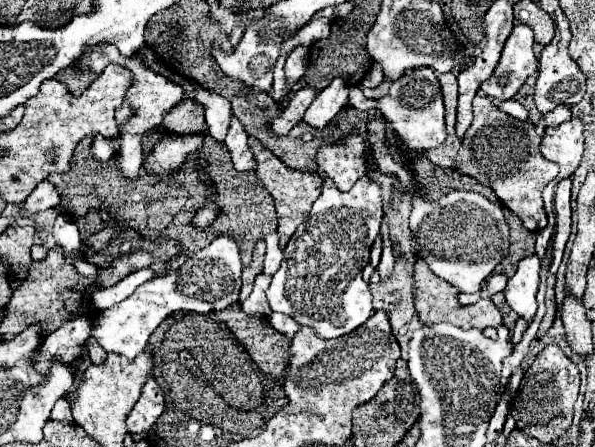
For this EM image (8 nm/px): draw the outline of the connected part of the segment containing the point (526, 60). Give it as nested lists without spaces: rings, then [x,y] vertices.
[[[516,23],[514,29],[512,29],[512,33],[508,35],[508,39],[506,39],[506,43],[504,43],[504,51],[502,51],[502,55],[500,55],[500,61],[498,61],[498,65],[496,65],[496,71],[492,73],[490,79],[484,81],[484,93],[486,93],[488,97],[500,99],[498,109],[504,111],[504,113],[508,113],[510,117],[522,119],[522,121],[528,117],[528,111],[524,111],[524,107],[522,107],[518,101],[514,101],[512,97],[518,93],[518,89],[522,87],[522,83],[524,83],[532,73],[536,73],[536,69],[538,69],[538,59],[536,59],[532,47],[534,47],[532,29],[530,29],[528,25]]]

